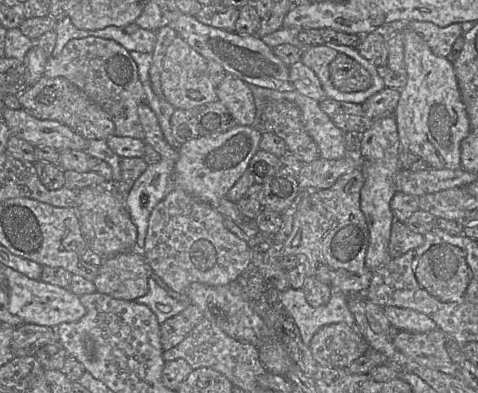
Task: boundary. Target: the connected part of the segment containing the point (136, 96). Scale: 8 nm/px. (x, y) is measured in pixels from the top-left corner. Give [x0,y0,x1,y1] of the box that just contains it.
[45,36,146,140]

